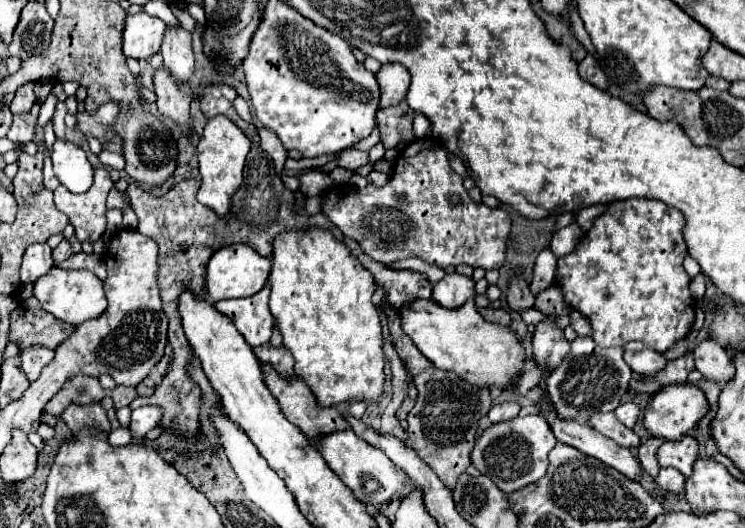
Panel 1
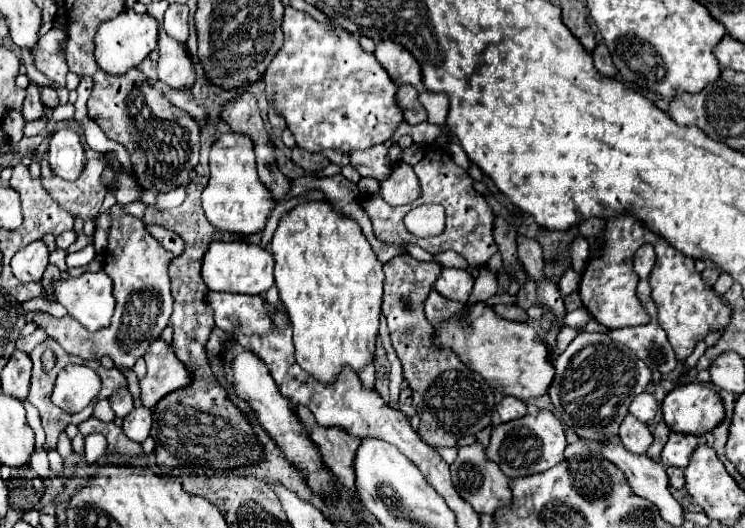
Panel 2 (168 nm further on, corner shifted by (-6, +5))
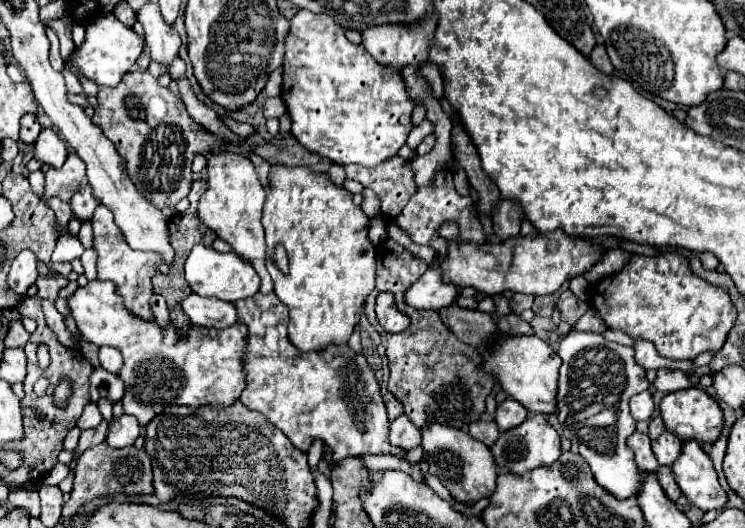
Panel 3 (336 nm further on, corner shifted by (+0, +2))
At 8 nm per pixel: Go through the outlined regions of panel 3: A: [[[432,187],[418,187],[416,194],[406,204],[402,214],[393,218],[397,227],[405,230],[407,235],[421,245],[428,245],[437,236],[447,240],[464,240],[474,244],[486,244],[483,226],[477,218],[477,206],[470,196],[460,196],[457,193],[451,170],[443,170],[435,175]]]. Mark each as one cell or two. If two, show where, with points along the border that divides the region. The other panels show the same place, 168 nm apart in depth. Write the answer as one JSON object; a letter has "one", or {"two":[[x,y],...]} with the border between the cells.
{"A":{"two":[[438,235],[437,230],[446,221],[452,220],[458,227],[458,238]]}}

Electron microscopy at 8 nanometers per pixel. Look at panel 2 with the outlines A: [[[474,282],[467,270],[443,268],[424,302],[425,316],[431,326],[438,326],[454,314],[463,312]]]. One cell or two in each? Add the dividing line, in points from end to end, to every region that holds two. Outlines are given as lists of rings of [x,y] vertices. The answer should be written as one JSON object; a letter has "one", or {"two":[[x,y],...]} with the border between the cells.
{"A":{"two":[[432,287],[442,296],[464,304]]}}

